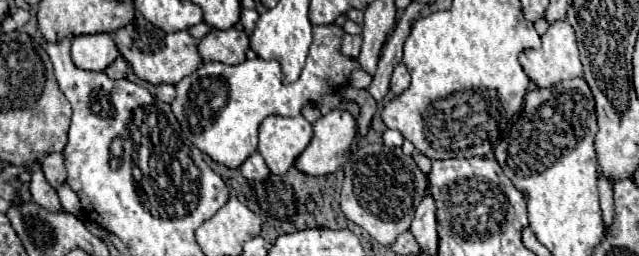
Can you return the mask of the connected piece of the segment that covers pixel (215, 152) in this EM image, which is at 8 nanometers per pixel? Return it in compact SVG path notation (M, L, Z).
M315 25L307 65L303 67L301 77L289 85L281 83L283 75L279 63L267 63L261 57L239 65L207 63L199 67L175 85L177 97L171 103L185 137L213 161L229 169L239 169L243 161L257 151L257 129L265 117L297 117L303 105L315 105L323 95L347 83L347 75L357 69L359 63L339 53L341 37L341 27Z

